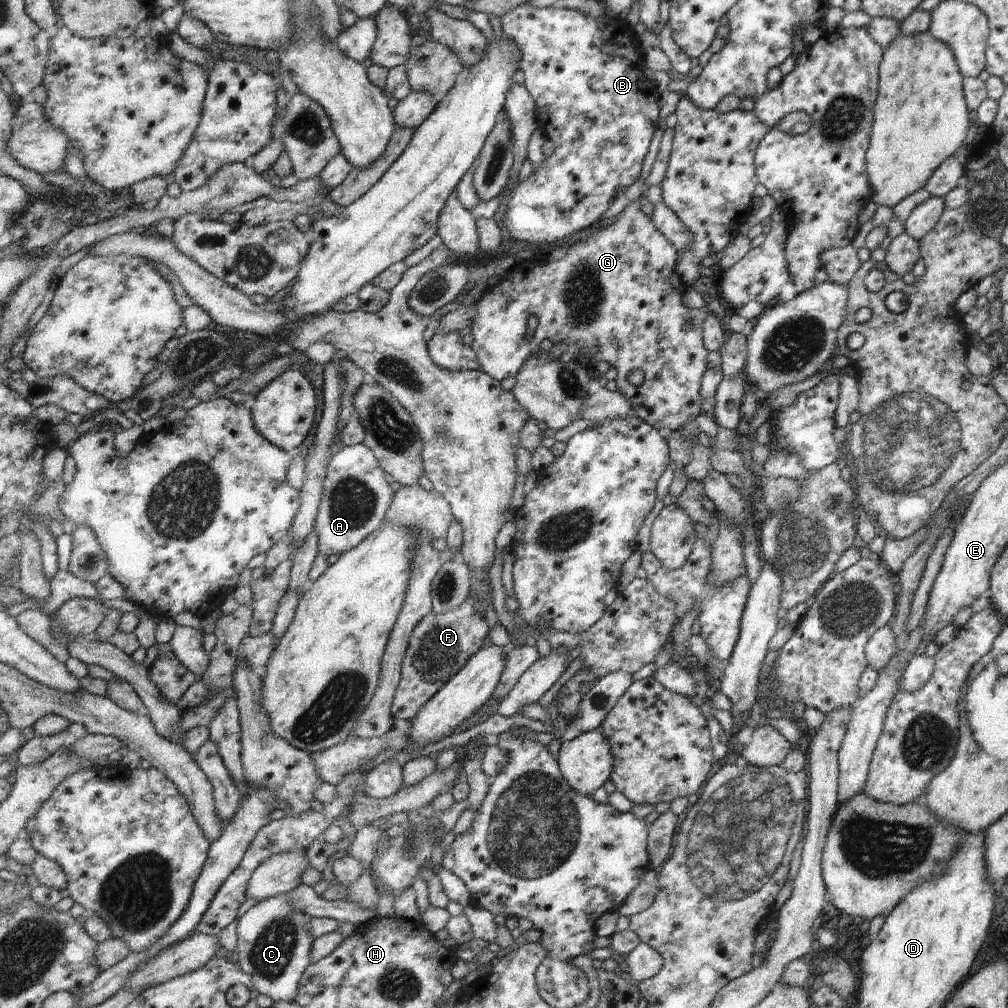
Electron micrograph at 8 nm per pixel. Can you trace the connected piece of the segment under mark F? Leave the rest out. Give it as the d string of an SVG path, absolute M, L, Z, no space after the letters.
M471 593L457 609L440 615L431 612L415 627L402 662L402 679L394 696L392 711L396 718L408 721L414 719L420 708L461 672L472 656L484 647L489 624L485 617L482 618L481 611L476 607L477 603Z

